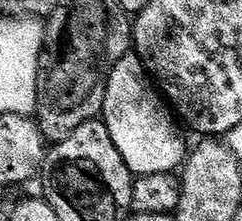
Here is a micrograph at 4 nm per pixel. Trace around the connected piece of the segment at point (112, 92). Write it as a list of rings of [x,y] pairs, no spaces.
[[[134,52],[122,56],[108,74],[102,121],[110,132],[110,140],[114,140],[114,148],[122,150],[122,160],[126,160],[133,171],[170,174],[184,165],[186,149],[178,119]]]

